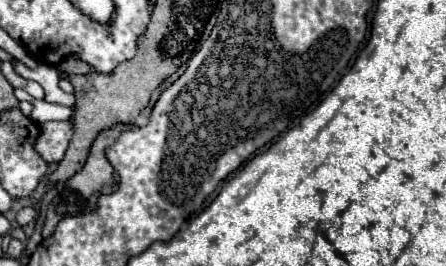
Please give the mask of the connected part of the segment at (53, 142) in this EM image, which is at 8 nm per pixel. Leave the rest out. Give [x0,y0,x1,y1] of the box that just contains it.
[35,120,73,162]

